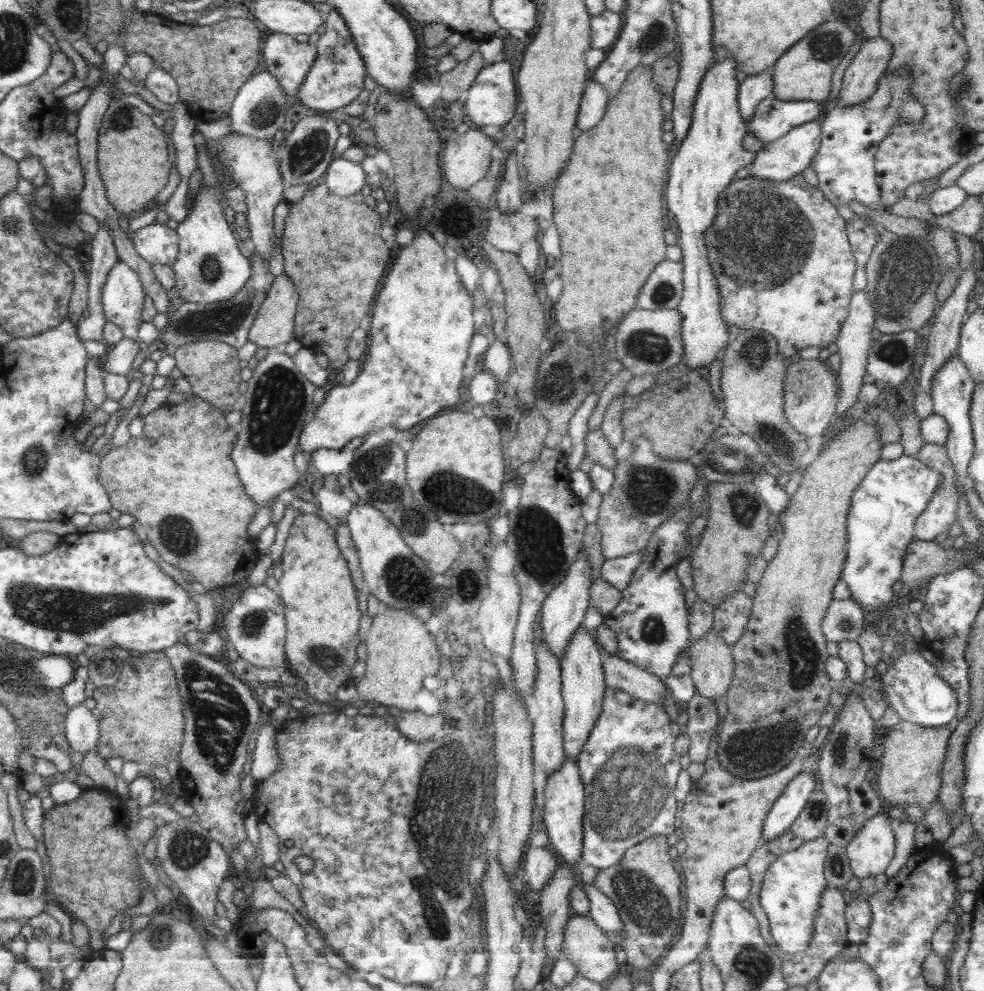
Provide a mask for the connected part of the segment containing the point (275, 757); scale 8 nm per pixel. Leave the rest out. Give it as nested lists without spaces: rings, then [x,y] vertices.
[[[266,724],[256,734],[256,747],[251,753],[248,768],[254,779],[270,778],[274,772],[280,770],[282,757],[276,749],[276,729],[272,724]]]

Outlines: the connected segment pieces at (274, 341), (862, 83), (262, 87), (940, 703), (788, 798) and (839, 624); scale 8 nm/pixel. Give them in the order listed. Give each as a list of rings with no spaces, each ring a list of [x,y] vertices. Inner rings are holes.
[[[286,273],[274,277],[250,328],[248,341],[273,351],[294,340],[297,304],[298,291],[290,277]]]
[[[877,36],[866,38],[861,50],[854,56],[844,72],[842,87],[835,106],[856,106],[868,100],[884,74],[892,57],[892,44]]]
[[[268,69],[256,72],[238,89],[234,97],[229,114],[232,121],[231,132],[252,135],[258,139],[272,138],[283,128],[286,110],[286,92],[282,89],[280,81]]]
[[[920,652],[896,654],[882,679],[878,679],[886,700],[902,721],[908,721],[926,728],[947,727],[956,716],[958,696],[954,689],[938,676],[936,666],[924,659]]]
[[[809,768],[786,784],[781,797],[774,801],[763,827],[762,844],[776,840],[791,830],[796,818],[805,808],[816,784],[815,772]]]
[[[832,600],[824,618],[821,629],[827,641],[835,643],[842,640],[857,642],[869,622],[868,615],[853,600]]]

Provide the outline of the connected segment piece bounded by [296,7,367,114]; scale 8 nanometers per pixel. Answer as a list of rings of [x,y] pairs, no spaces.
[[[334,7],[324,22],[324,34],[320,35],[317,46],[317,59],[308,70],[302,86],[298,88],[296,98],[306,106],[329,114],[333,110],[343,109],[364,90],[366,65],[360,51],[356,48],[352,33],[346,27],[344,17]]]

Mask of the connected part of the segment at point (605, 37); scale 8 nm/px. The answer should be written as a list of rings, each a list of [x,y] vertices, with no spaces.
[[[604,9],[602,14],[591,16],[591,48],[598,50],[610,48],[617,41],[623,23],[623,18],[611,10]]]

